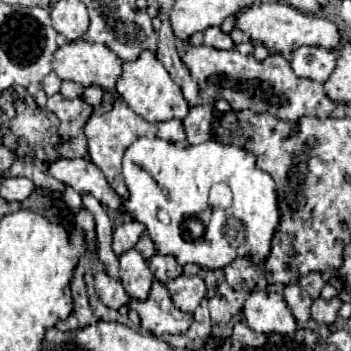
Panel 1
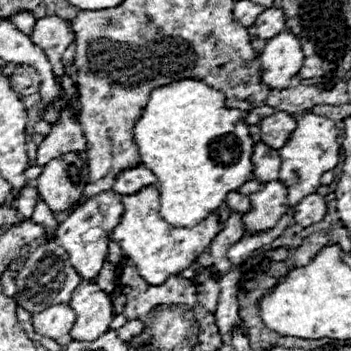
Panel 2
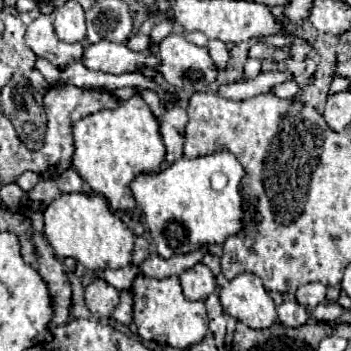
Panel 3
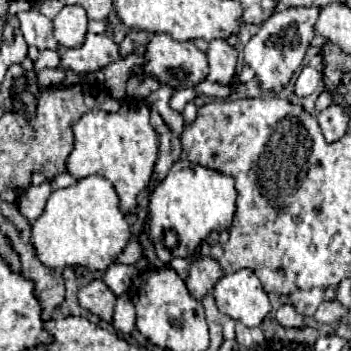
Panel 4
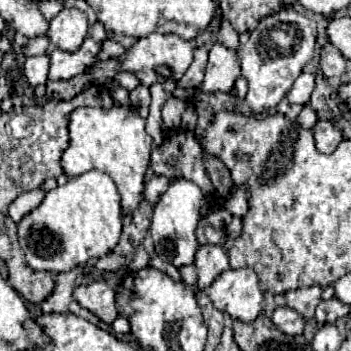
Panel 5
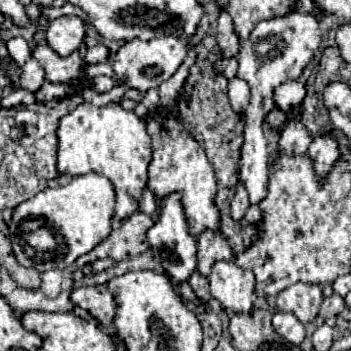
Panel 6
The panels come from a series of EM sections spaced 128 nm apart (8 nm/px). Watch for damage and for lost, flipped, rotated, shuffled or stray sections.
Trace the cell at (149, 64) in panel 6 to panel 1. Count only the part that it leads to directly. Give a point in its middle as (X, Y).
(270, 86)

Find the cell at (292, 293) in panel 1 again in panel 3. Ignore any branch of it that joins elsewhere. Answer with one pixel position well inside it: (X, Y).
(291, 314)

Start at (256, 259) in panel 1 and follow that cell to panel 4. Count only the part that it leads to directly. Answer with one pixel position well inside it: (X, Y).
(193, 201)

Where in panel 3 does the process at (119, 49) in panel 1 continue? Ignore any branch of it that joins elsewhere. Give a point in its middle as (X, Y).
(108, 19)

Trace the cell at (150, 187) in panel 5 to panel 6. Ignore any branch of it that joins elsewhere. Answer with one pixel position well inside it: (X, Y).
(149, 203)

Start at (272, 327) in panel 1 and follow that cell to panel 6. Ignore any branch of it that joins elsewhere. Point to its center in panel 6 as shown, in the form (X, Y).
(235, 289)

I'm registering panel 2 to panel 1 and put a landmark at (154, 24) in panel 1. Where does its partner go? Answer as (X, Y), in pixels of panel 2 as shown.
(36, 238)

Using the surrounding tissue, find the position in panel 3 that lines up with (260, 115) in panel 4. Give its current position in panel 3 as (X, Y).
(260, 115)

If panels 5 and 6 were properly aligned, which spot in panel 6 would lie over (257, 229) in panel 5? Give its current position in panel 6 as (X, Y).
(257, 229)

